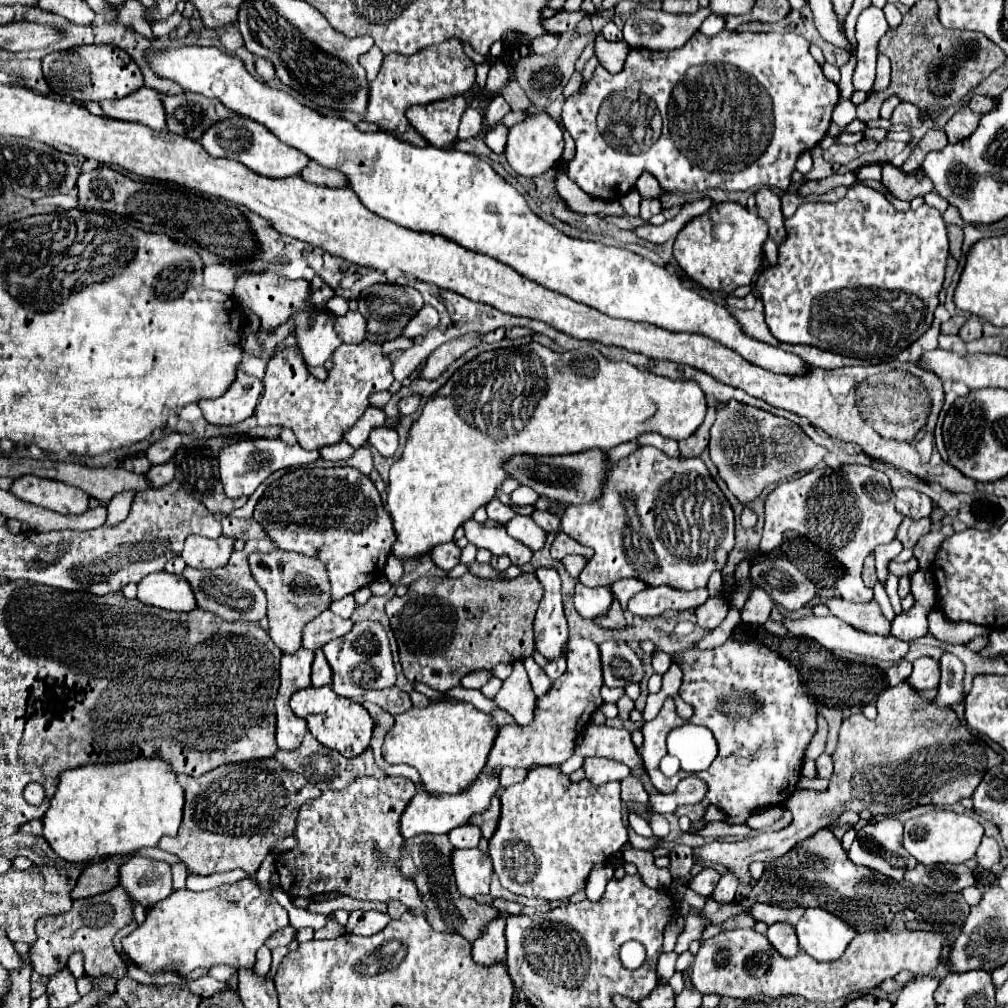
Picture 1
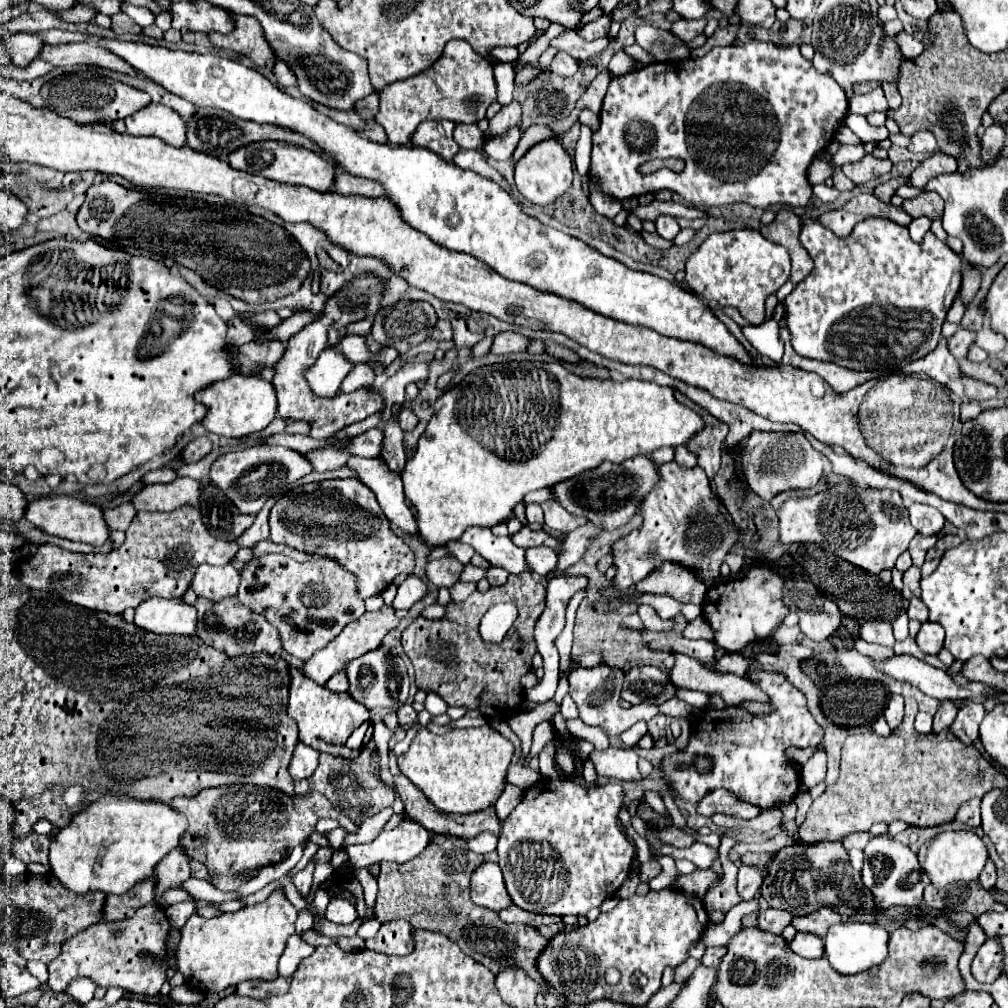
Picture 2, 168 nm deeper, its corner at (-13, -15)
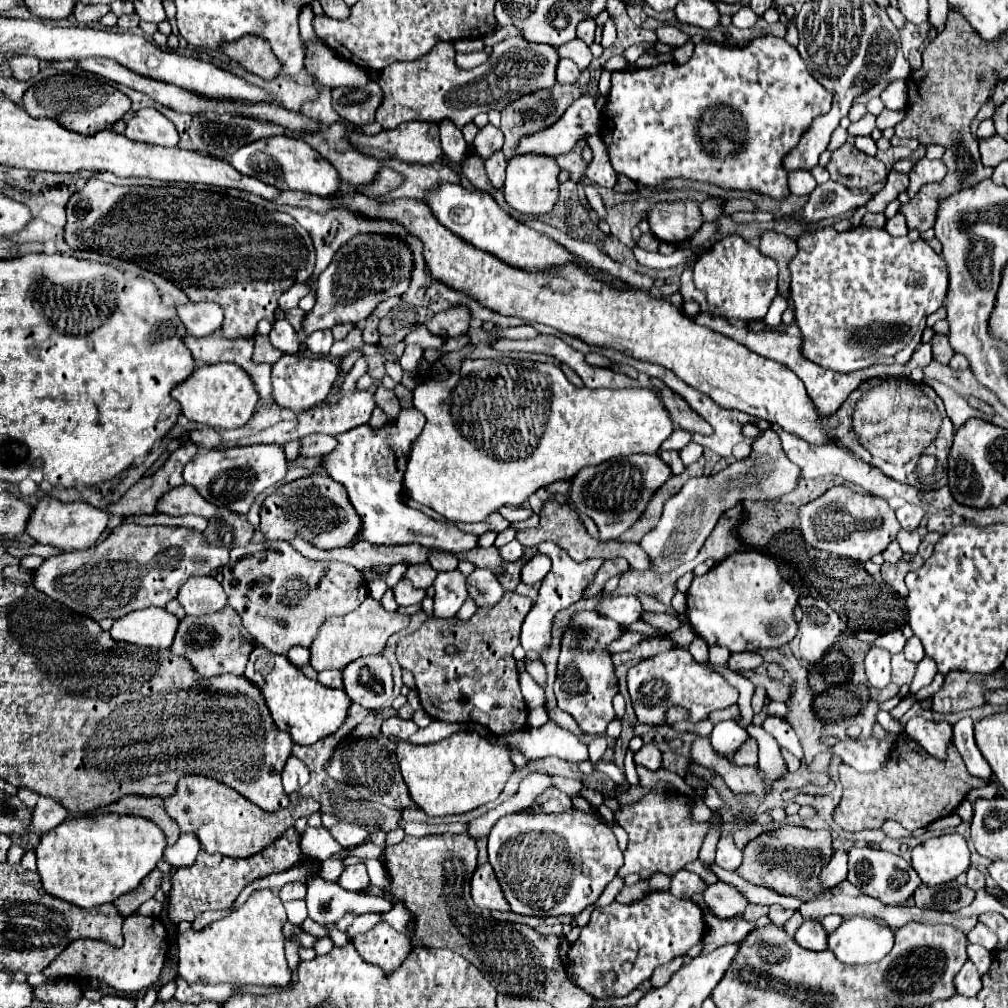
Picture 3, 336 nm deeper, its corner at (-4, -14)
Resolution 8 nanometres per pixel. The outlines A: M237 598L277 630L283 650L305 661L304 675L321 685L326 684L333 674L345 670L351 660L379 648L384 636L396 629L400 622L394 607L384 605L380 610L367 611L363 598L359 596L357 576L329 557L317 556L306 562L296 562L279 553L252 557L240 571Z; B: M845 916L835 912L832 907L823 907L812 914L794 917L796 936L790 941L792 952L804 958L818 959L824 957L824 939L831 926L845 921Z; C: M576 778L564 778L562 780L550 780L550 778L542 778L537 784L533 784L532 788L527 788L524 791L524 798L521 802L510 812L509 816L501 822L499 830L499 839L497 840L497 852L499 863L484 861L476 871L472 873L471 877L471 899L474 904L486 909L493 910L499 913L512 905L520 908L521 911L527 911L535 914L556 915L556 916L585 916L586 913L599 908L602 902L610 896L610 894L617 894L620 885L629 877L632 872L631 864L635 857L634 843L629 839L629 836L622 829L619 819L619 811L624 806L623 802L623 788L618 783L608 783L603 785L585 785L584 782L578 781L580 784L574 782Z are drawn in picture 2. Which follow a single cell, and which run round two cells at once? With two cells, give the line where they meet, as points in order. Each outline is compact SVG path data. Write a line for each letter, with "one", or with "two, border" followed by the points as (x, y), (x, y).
A: two, border (366, 611), (348, 623), (326, 645), (305, 661)
B: two, border (797, 932), (809, 931), (819, 935), (822, 939)
C: two, border (499, 863), (507, 894), (513, 904)

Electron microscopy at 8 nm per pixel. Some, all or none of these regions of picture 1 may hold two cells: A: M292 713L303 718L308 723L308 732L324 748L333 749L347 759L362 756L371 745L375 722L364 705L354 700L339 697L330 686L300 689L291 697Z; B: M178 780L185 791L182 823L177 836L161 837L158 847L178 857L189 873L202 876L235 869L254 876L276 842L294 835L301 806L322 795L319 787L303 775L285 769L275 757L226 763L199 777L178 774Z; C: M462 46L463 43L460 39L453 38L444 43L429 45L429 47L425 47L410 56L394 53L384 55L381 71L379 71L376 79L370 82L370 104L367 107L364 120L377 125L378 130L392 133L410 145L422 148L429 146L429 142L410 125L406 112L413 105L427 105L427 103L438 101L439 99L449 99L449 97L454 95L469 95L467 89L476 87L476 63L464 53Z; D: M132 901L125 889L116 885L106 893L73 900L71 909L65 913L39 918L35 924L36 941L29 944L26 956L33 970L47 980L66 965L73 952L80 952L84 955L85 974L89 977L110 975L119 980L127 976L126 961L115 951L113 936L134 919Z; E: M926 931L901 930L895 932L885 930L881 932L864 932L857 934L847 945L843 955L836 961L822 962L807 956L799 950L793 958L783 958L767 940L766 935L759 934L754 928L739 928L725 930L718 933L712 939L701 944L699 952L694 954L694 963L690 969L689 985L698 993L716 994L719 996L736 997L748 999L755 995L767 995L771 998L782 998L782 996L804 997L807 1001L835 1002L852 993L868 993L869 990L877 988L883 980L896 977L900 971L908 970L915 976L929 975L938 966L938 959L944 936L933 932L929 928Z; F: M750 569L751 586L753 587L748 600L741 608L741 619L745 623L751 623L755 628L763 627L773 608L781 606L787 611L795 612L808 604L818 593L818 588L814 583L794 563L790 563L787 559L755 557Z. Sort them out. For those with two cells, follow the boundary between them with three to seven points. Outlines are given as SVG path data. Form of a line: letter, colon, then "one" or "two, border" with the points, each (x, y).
A: one
B: one
C: one
D: one
E: one
F: two, border (753, 587), (758, 586), (773, 601), (775, 606)

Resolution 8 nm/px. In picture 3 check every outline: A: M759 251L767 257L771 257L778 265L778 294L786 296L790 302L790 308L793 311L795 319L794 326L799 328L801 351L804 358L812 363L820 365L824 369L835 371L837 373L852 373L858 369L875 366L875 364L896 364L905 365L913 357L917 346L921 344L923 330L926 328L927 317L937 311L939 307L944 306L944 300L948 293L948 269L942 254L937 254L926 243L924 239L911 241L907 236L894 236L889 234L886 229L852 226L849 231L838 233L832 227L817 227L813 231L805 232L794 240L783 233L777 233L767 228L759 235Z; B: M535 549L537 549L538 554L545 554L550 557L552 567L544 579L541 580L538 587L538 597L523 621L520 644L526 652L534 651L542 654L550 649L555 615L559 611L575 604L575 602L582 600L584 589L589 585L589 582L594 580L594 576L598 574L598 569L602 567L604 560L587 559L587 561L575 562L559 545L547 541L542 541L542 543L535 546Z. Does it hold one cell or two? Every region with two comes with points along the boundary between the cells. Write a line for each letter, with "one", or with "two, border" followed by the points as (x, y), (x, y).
A: two, border (796, 240), (797, 252), (788, 263), (790, 280), (787, 297)
B: one

